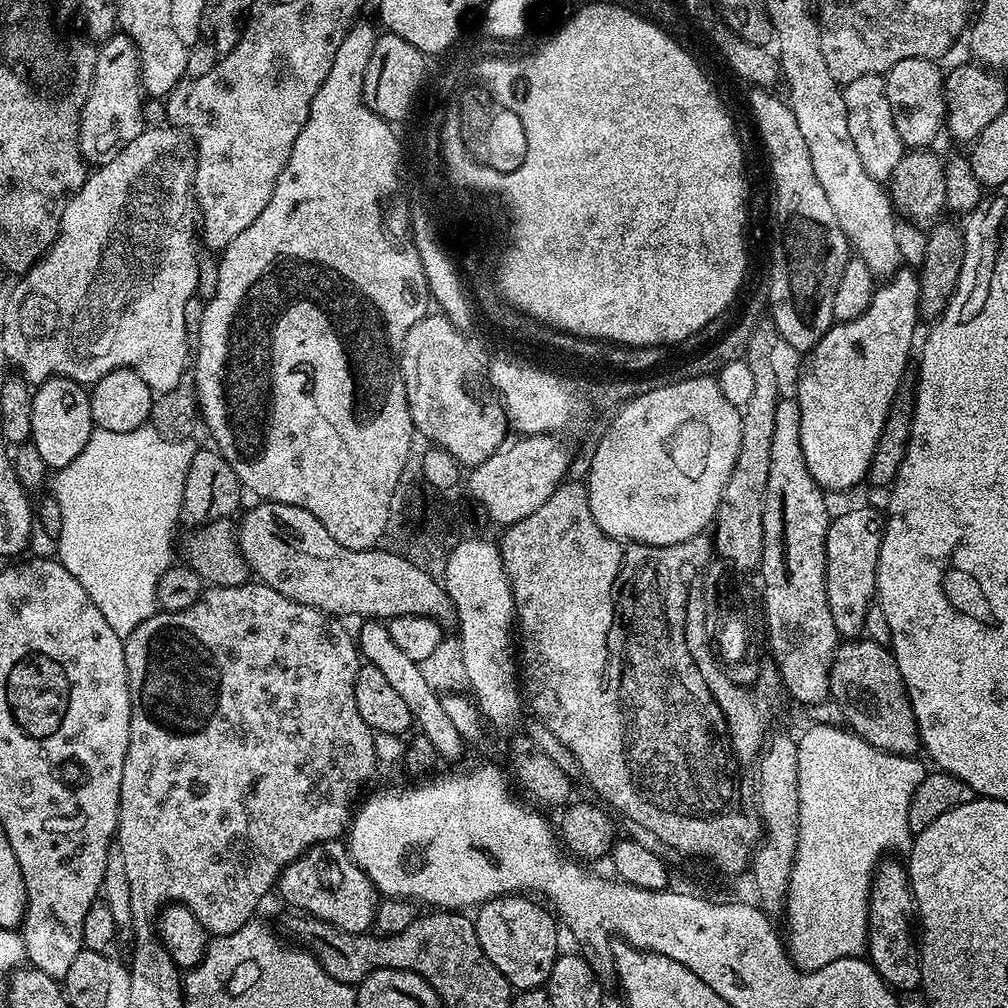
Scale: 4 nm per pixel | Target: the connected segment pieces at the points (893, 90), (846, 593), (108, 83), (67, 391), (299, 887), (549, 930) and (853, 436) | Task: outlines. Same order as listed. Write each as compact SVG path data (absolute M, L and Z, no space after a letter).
M903 59L885 73L887 97L890 99L891 114L895 129L909 149L931 147L945 125L946 104L944 103L944 74L930 59Z
M852 508L841 516L831 517L826 534L826 598L830 602L830 618L834 618L837 637L856 638L864 632L866 614L877 599L876 579L878 578L878 558L884 537L885 521L872 508Z
M112 34L99 45L92 89L84 109L80 111L80 153L89 165L99 166L110 162L110 158L118 158L120 151L144 132L145 97L140 83L141 63L136 46L128 36Z
M51 376L39 384L32 396L33 430L30 444L38 450L48 470L70 466L70 462L82 454L94 431L89 389L65 376Z
M327 840L324 844L316 844L302 853L294 862L290 862L280 871L278 881L278 893L292 910L317 916L318 919L333 924L344 932L367 933L373 927L376 918L376 905L378 893L376 887L370 882L367 874L354 862L354 858L348 852L347 843L340 840Z
M505 894L487 900L474 912L478 942L486 958L502 970L516 990L547 985L550 970L554 970L554 962L561 951L560 936L556 933L557 917L543 903L535 902L540 903L524 894Z
M901 267L891 279L877 287L872 296L872 305L861 316L850 322L833 323L826 335L812 347L811 355L803 361L795 398L802 414L802 454L810 474L825 490L833 488L840 492L843 488L854 487L859 480L867 477L882 426L896 393L901 391L900 379L908 368L912 335L916 332L918 321L919 290L919 275L911 267Z

